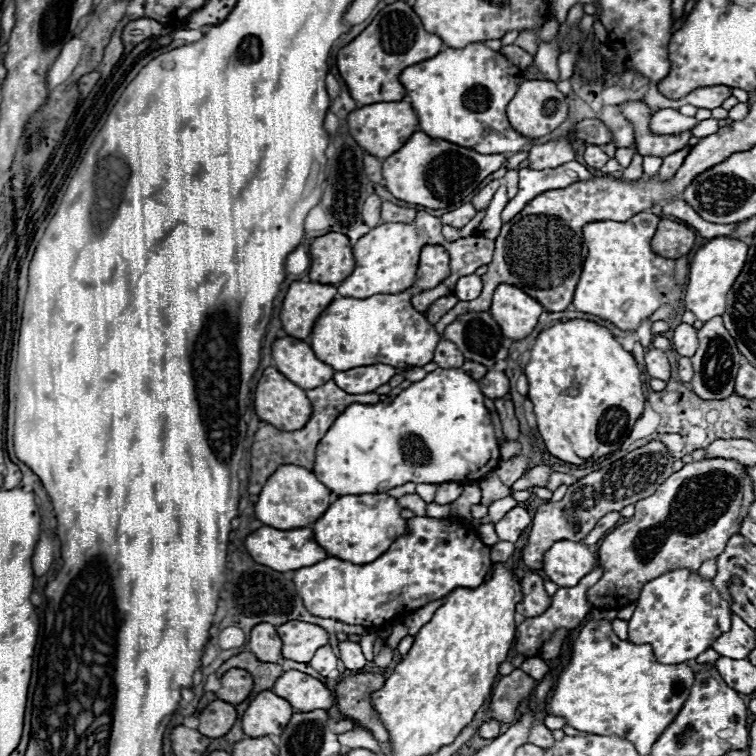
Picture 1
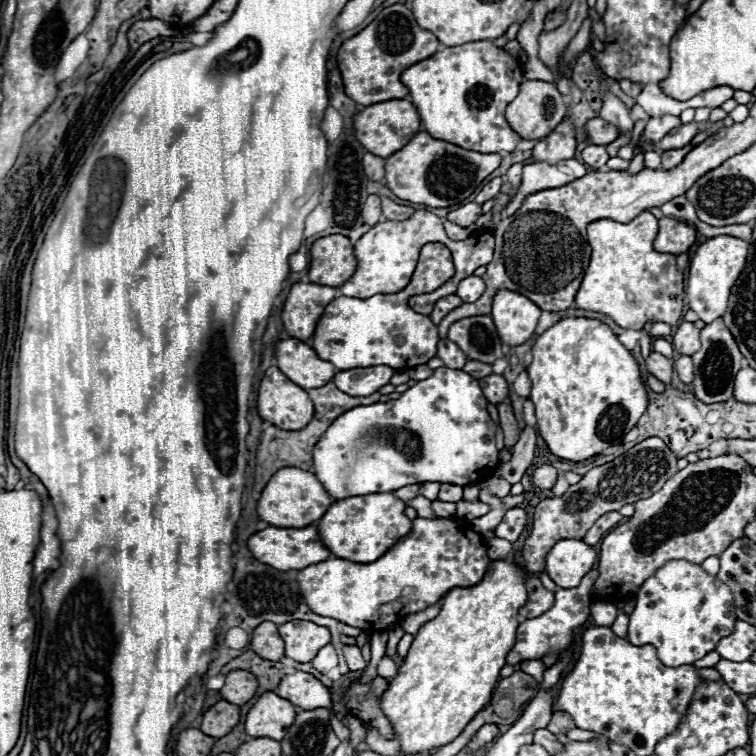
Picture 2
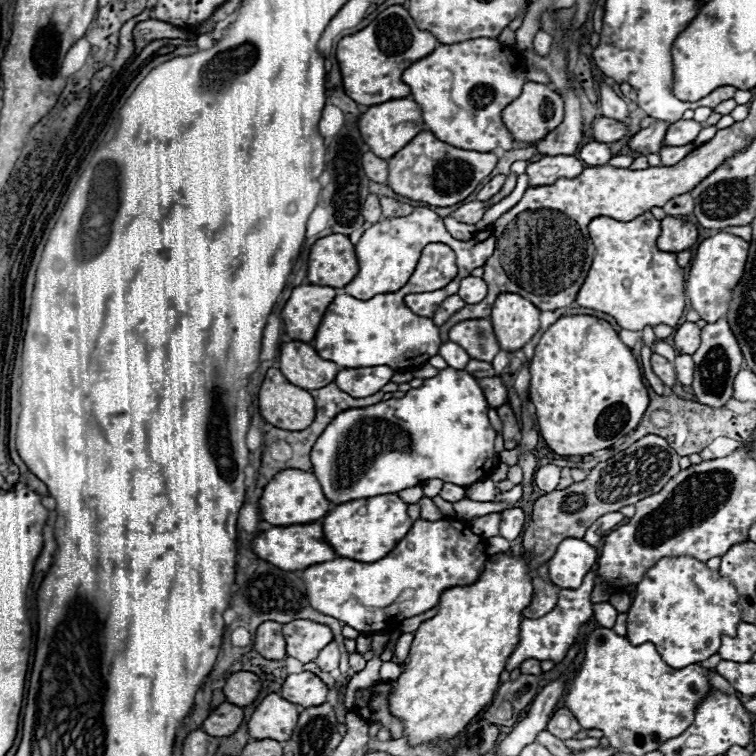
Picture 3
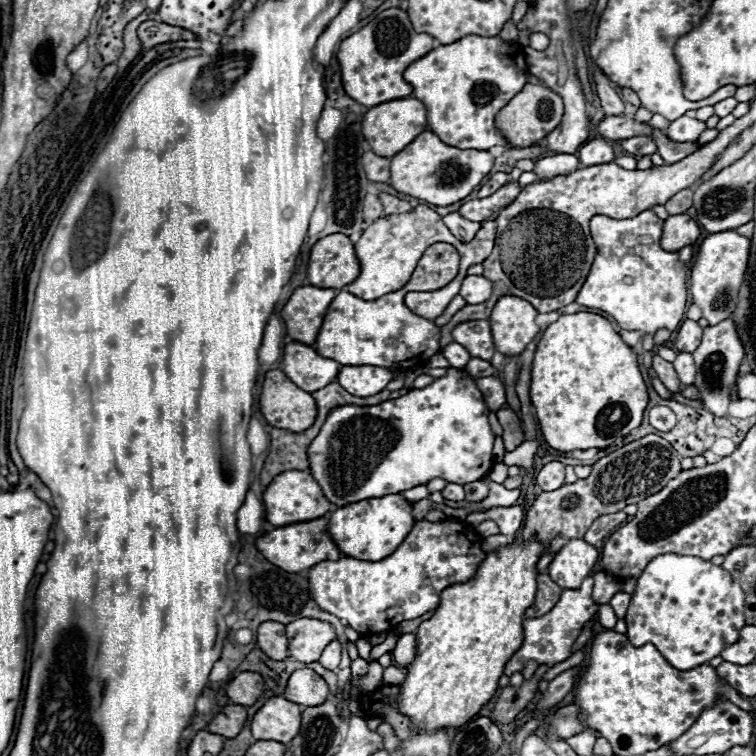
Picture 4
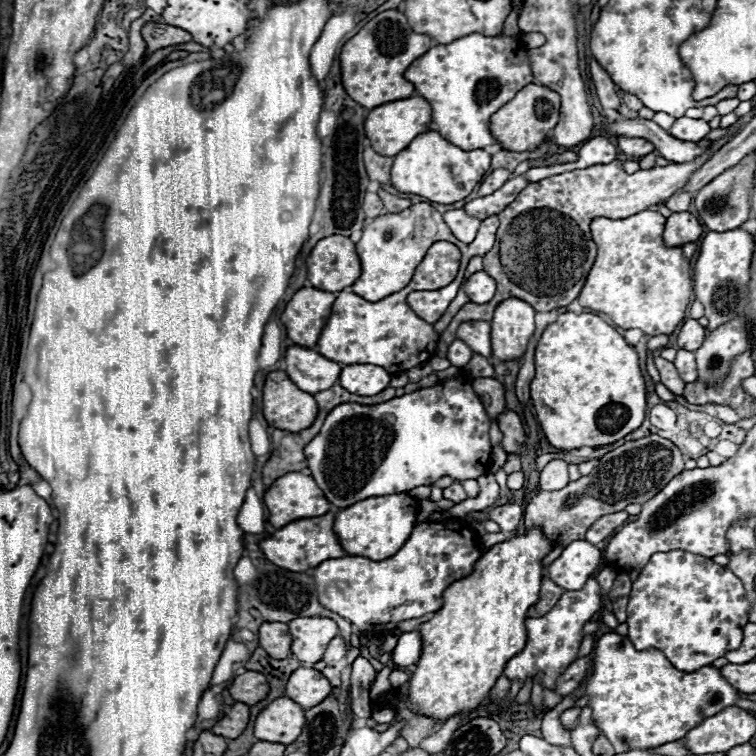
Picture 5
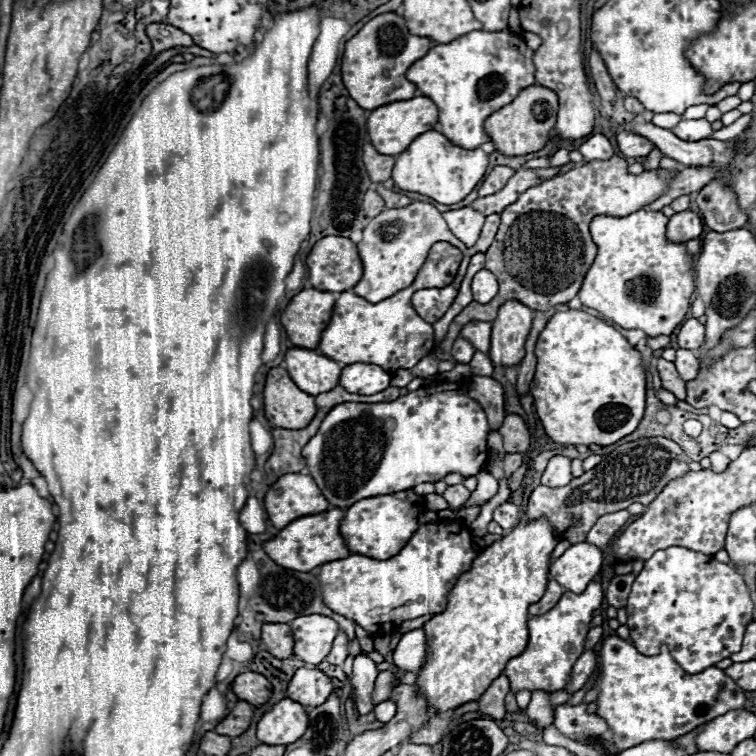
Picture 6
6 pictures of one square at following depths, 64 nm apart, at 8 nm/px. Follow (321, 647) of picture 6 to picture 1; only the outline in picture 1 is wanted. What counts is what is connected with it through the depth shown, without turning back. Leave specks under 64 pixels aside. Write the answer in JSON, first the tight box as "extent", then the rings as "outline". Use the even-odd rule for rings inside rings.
{"extent":[276,620,328,662],"outline":[[[290,620],[276,628],[282,638],[282,656],[296,662],[310,662],[320,646],[328,644],[328,634],[324,628],[308,622]]]}

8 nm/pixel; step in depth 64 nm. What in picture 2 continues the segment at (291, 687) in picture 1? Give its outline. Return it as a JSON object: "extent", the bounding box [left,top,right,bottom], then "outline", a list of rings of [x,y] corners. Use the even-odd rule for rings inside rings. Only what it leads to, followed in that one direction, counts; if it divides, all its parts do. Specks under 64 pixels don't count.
{"extent":[276,672,332,710],"outline":[[[308,672],[286,674],[280,680],[276,694],[290,700],[294,706],[300,706],[302,710],[332,708],[330,690]]]}

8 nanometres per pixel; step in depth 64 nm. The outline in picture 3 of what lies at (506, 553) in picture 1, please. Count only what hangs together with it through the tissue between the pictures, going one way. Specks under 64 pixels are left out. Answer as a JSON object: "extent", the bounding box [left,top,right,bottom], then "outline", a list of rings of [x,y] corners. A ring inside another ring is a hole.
{"extent":[486,536,510,556],"outline":[[[492,536],[492,538],[486,540],[488,556],[502,554],[502,552],[508,552],[508,550],[510,550],[510,542],[506,542],[506,538],[502,538],[502,536]]]}

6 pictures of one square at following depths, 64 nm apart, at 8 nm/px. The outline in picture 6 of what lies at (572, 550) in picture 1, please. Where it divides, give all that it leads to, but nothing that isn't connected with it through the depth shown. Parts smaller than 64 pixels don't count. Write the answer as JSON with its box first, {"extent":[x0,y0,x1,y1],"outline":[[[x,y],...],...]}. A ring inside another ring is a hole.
{"extent":[550,544,604,594],"outline":[[[572,544],[560,558],[550,564],[550,576],[570,592],[580,594],[600,572],[604,562],[602,550],[594,544]]]}

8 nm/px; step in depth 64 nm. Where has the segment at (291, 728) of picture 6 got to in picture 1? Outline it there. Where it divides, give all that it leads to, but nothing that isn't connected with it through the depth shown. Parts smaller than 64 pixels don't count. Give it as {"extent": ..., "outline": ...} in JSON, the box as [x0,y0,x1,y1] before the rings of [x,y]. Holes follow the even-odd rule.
{"extent":[242,690,294,738],"outline":[[[262,690],[244,710],[242,730],[246,734],[254,734],[254,738],[258,738],[258,734],[276,736],[290,722],[292,714],[294,710],[284,698],[276,696],[270,690]]]}

